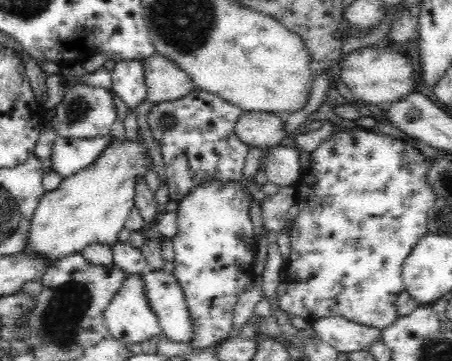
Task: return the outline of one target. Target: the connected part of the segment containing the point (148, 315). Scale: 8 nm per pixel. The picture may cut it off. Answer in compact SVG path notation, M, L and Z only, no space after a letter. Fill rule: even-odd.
M139 273L128 274L119 291L112 297L105 310L105 324L108 333L124 344L142 344L154 337L162 338L162 329L156 313L148 306L144 295L144 283Z

